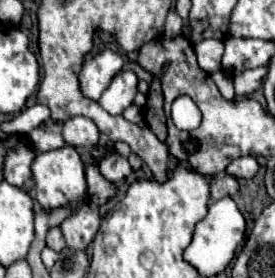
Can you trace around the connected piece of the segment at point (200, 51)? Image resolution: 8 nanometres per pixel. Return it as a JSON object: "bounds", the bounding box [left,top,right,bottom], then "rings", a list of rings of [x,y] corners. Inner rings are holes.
{"bounds":[194,40,224,74],"rings":[[[205,40],[194,46],[197,62],[205,74],[215,74],[221,70],[221,59],[224,53],[224,42],[221,40]]]}

